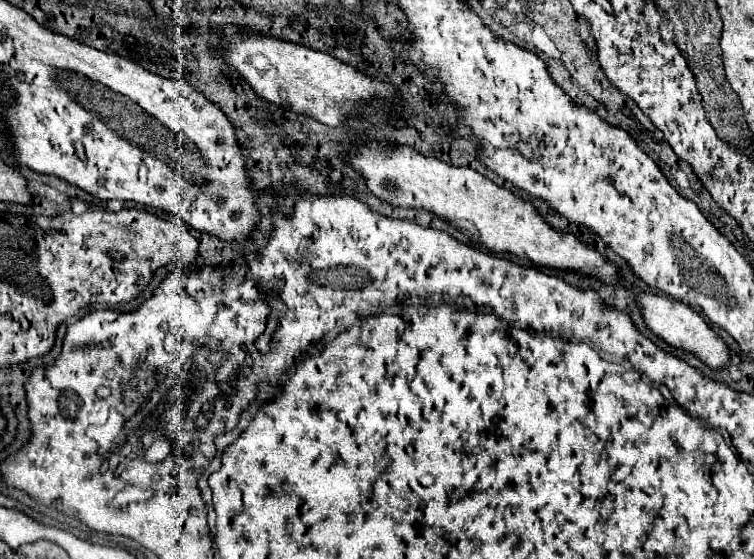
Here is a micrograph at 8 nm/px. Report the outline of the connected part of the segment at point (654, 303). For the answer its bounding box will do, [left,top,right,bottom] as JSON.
[636,294,730,368]

